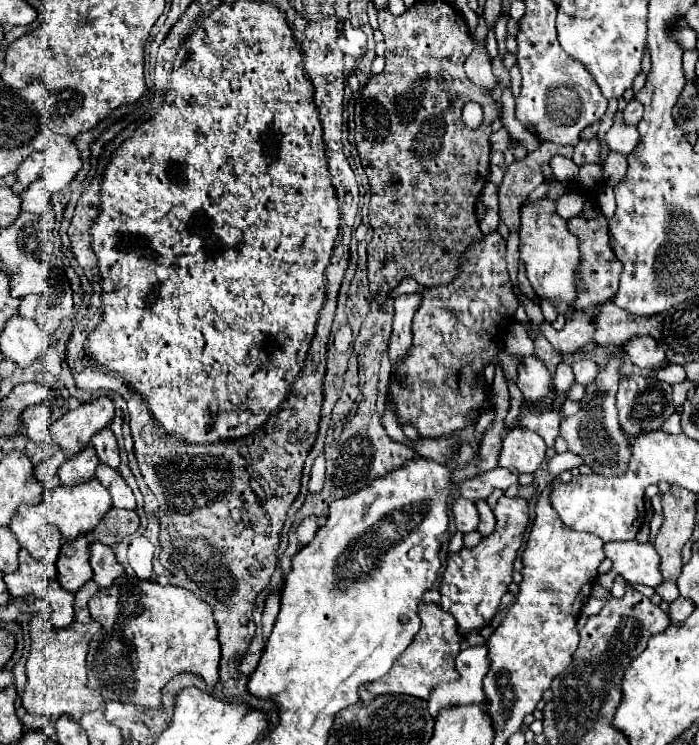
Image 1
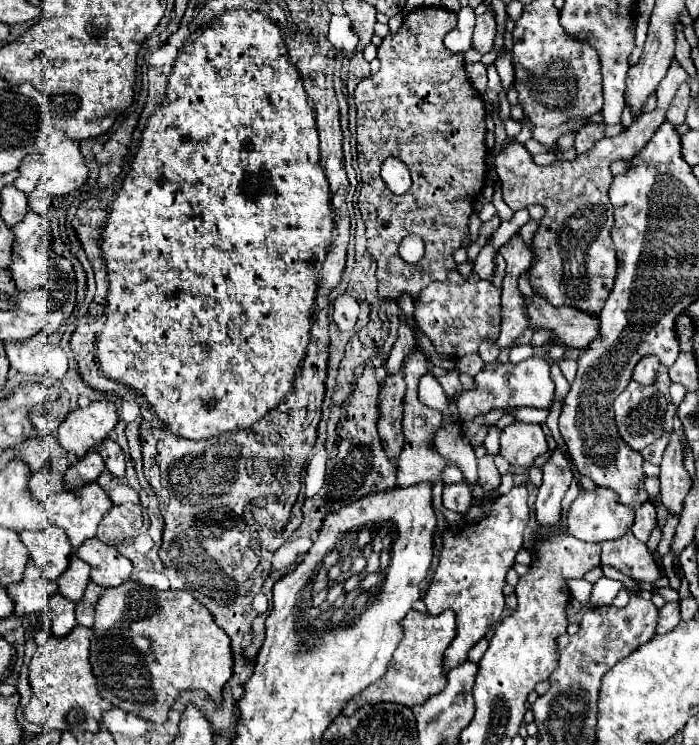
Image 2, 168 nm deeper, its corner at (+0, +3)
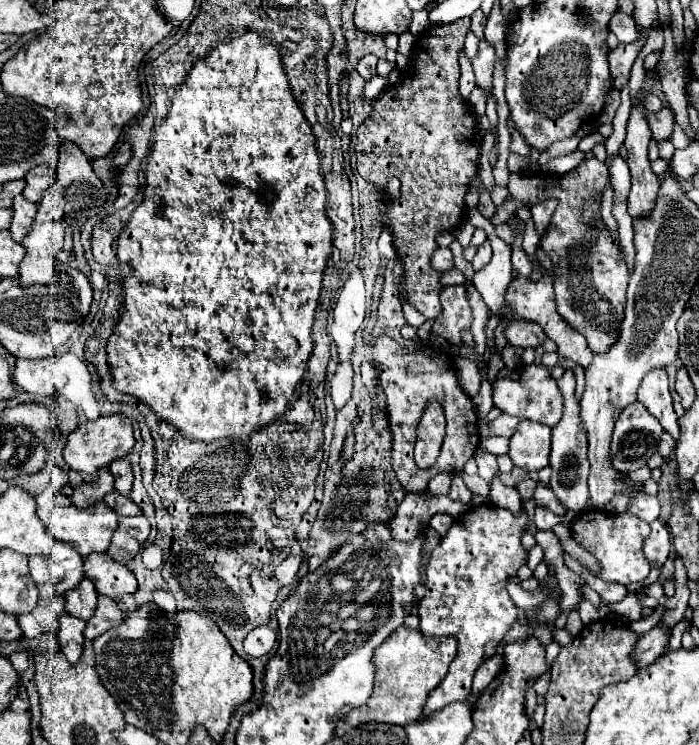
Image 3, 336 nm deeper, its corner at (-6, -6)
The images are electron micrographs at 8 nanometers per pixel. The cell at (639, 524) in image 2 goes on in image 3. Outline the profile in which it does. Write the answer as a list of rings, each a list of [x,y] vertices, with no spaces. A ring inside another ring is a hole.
[[[653,521],[651,523],[651,535],[645,541],[647,561],[661,569],[663,561],[667,561],[667,557],[669,557],[669,549],[671,549],[671,539],[669,539],[667,527],[661,521]]]

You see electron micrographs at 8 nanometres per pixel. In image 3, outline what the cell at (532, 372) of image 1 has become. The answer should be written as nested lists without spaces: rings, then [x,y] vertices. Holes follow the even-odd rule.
[[[519,365],[511,371],[509,377],[497,379],[493,383],[493,401],[495,401],[495,407],[499,407],[507,415],[539,421],[549,427],[557,425],[563,413],[563,397],[549,369],[543,365]]]

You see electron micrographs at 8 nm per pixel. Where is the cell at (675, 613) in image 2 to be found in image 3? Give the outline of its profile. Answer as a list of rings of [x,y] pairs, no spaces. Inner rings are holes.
[[[653,627],[649,633],[645,633],[639,639],[639,645],[635,645],[635,653],[631,653],[631,657],[635,657],[635,665],[637,669],[651,665],[651,661],[655,661],[669,643],[671,631],[665,631],[661,627]]]

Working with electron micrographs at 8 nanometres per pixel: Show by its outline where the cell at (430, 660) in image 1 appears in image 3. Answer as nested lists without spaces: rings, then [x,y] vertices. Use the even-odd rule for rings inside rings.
[[[399,627],[379,649],[375,649],[375,685],[369,701],[353,711],[349,711],[343,721],[349,727],[357,727],[361,723],[393,723],[393,725],[409,725],[421,717],[423,705],[429,693],[443,681],[447,675],[449,663],[457,655],[457,641],[453,637],[443,639],[425,639],[417,629]]]

